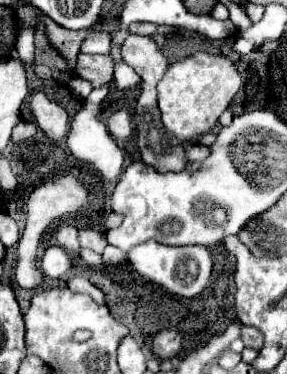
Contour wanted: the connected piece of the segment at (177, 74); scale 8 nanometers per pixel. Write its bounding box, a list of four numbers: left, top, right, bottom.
[159,51,239,143]

